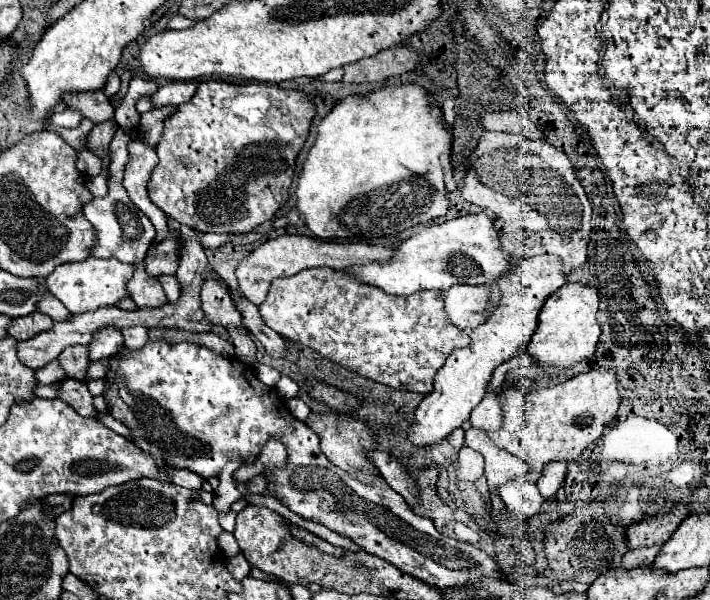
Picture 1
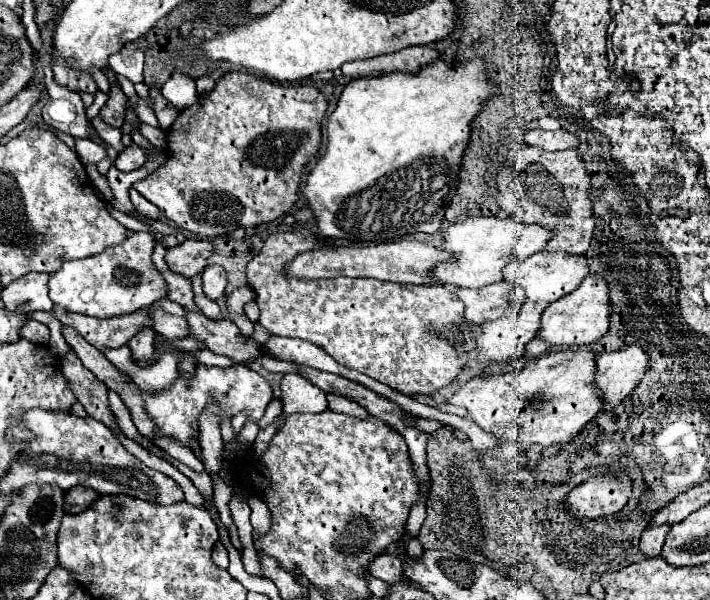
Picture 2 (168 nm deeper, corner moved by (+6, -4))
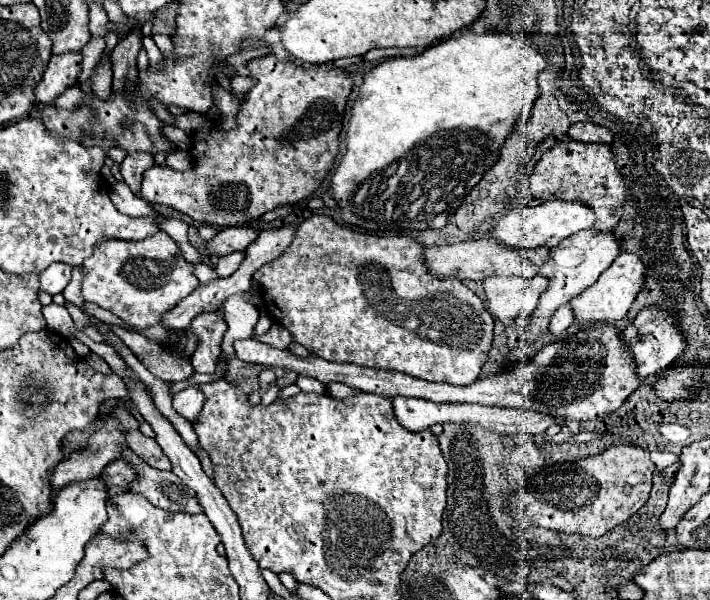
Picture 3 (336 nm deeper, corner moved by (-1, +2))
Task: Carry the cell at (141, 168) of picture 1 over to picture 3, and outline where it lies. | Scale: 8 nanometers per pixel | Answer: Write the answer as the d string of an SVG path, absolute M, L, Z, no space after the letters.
M134 153L134 155L126 155L126 159L120 163L120 173L126 181L126 185L130 187L130 191L134 195L140 193L140 181L142 181L142 173L154 165L152 155L148 153Z

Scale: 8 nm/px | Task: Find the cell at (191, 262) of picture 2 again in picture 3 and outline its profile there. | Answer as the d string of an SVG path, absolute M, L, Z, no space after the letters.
M226 227L208 243L208 251L210 255L218 257L228 255L232 251L244 251L256 237L258 231L252 227Z

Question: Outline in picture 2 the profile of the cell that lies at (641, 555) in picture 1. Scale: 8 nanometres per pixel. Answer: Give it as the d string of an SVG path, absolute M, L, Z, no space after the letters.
M655 527L655 529L647 529L643 535L641 535L641 543L639 543L639 551L653 559L653 557L659 557L661 553L661 547L665 543L665 535L667 535L669 527Z

